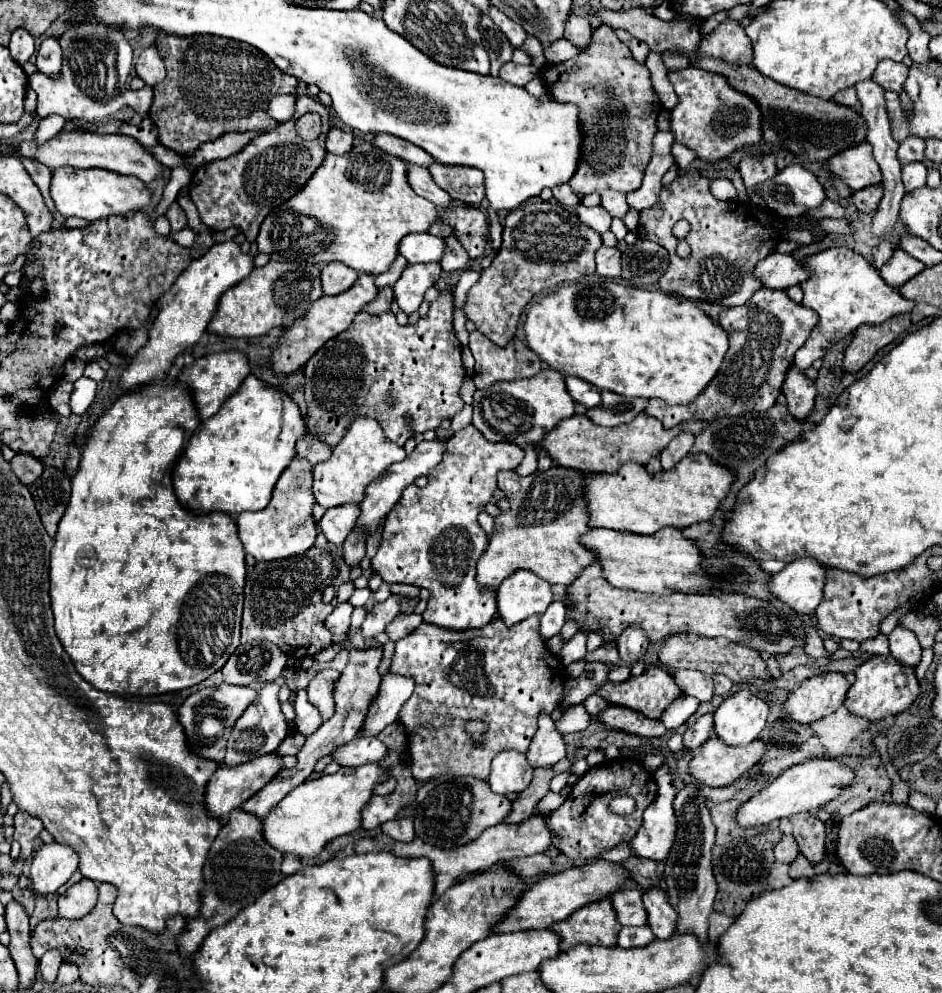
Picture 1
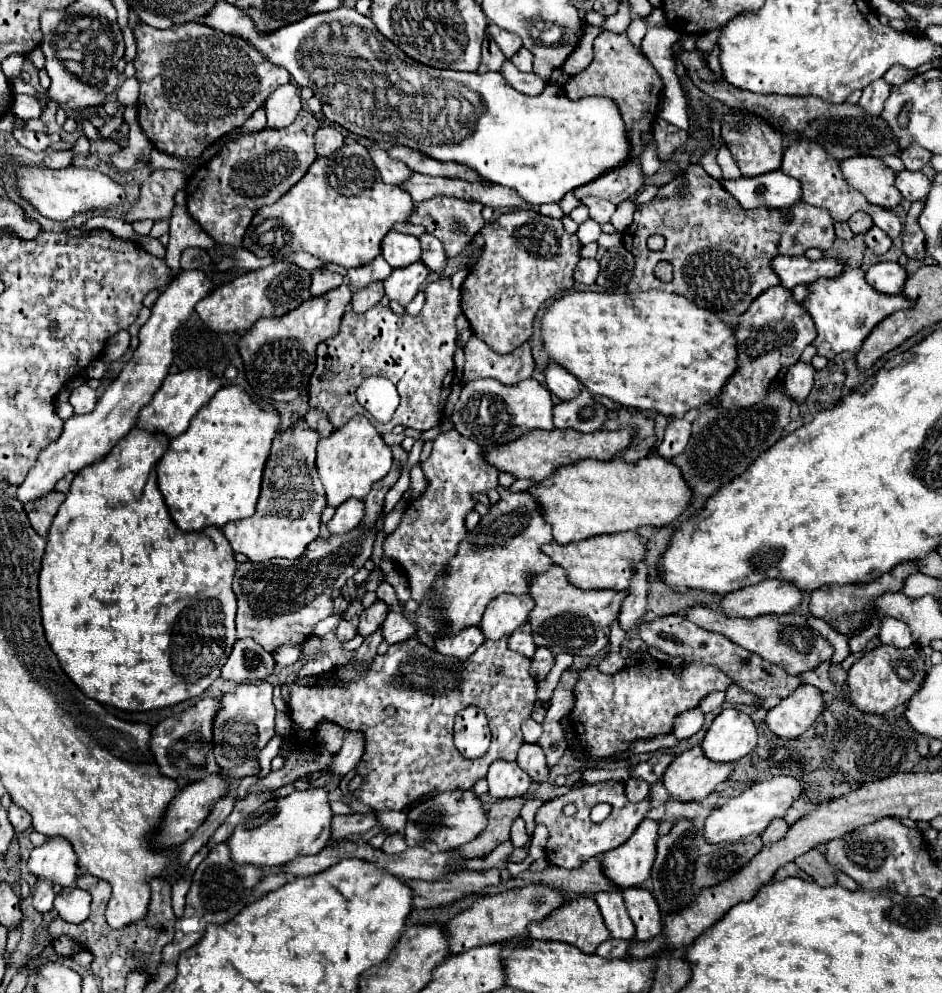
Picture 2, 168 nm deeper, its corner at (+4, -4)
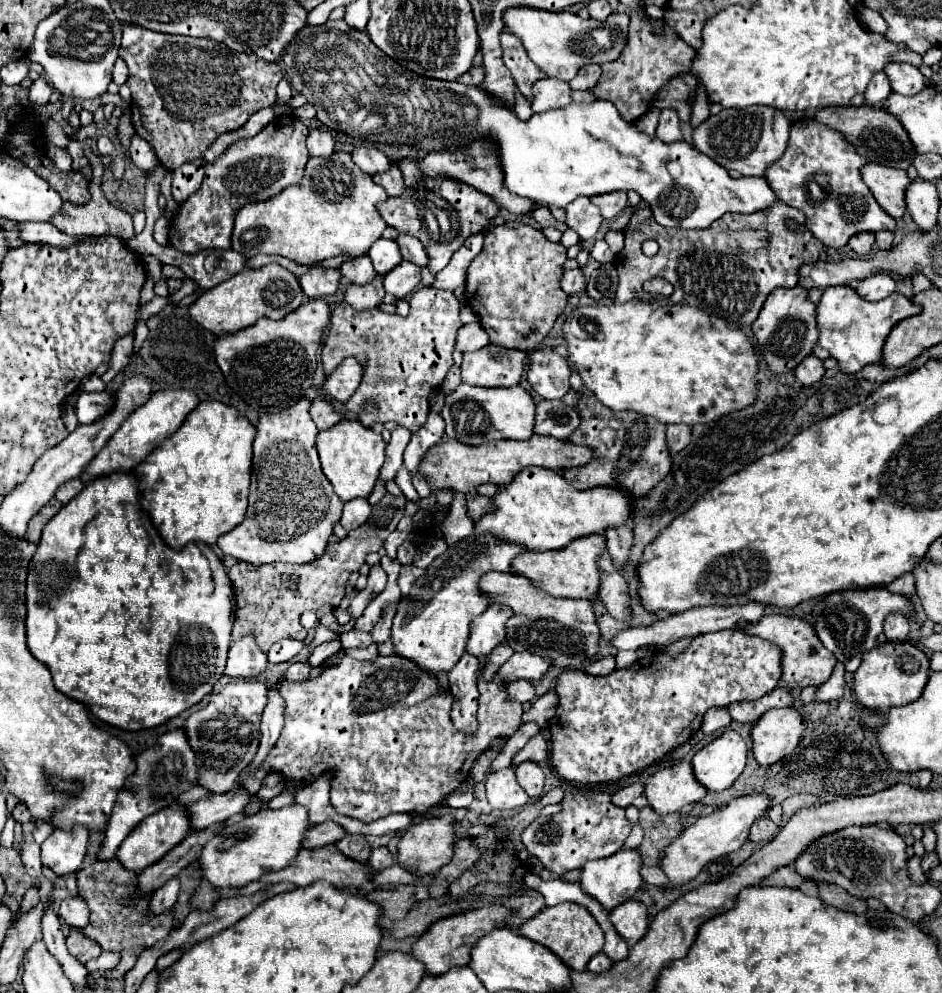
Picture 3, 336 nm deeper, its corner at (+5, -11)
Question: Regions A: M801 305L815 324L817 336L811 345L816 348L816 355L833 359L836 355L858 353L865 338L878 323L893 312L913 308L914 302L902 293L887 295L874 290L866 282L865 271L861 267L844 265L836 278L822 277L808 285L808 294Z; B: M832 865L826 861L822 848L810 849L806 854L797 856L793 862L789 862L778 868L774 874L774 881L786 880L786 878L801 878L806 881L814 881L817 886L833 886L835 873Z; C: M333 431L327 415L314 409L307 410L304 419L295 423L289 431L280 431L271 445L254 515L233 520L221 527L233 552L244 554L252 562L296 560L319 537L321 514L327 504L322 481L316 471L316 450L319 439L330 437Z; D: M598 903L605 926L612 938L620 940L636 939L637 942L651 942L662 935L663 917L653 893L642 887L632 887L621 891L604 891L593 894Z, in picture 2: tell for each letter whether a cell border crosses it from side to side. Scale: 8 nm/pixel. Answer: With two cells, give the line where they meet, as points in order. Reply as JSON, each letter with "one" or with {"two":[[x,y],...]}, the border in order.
{"A":"one","B":{"two":[[794,861],[803,871],[813,880]]},"C":{"two":[[301,420],[312,428],[319,438]]},"D":{"two":[[622,890],[621,895],[625,904],[625,910],[633,923],[635,938]]}}

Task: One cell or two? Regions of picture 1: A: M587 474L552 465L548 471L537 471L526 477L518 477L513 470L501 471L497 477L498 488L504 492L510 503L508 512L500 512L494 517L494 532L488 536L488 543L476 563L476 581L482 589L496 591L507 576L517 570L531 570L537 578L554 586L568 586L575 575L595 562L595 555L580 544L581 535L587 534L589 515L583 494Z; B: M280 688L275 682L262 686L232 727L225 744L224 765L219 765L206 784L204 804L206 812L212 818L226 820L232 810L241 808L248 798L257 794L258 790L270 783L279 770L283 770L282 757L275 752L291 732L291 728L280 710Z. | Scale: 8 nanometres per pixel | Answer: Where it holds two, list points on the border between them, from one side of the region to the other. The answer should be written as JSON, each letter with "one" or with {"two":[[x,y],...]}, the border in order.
{"A":"one","B":{"two":[[274,753],[266,753],[263,756],[258,756],[236,765],[224,765]]}}

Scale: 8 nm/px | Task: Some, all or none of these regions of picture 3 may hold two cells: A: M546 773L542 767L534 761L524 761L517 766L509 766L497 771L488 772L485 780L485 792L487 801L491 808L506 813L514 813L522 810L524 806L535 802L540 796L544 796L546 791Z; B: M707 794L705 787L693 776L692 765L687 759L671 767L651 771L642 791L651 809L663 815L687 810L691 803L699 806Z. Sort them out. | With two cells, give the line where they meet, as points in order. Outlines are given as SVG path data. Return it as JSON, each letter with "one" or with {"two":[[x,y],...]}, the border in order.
{"A":{"two":[[514,766],[516,780],[531,800]]},"B":"one"}

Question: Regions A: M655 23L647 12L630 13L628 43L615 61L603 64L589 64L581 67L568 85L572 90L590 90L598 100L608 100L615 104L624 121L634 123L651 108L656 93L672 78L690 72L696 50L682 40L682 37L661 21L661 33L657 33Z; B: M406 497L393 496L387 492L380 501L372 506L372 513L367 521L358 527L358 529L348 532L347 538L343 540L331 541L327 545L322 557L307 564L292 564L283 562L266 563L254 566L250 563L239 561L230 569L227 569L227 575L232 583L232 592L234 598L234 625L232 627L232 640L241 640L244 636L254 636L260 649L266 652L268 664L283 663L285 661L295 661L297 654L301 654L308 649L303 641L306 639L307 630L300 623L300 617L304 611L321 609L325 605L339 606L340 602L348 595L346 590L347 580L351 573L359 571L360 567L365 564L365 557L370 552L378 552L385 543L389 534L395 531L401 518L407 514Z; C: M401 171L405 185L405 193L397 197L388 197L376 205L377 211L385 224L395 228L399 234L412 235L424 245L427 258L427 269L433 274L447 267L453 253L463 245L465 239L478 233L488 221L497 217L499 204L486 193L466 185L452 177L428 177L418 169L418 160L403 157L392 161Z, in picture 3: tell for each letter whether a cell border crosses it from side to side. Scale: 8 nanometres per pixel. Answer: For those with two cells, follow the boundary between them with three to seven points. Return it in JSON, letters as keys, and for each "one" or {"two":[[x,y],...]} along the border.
{"A":{"two":[[600,64],[601,73],[598,80],[589,89]]},"B":{"two":[[302,641],[294,638],[278,640],[266,652]]},"C":"one"}

